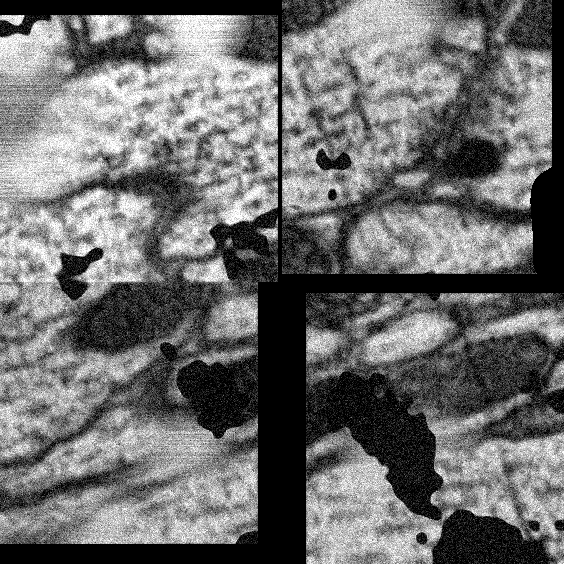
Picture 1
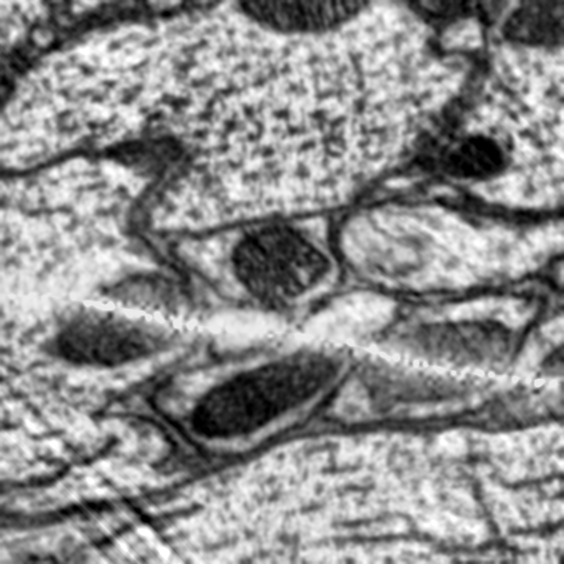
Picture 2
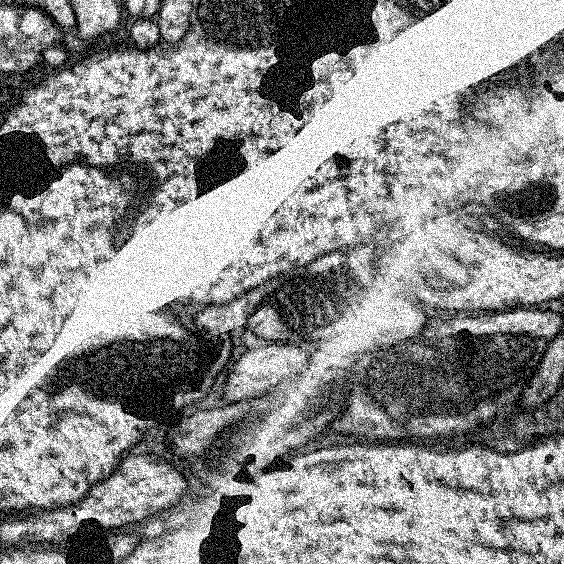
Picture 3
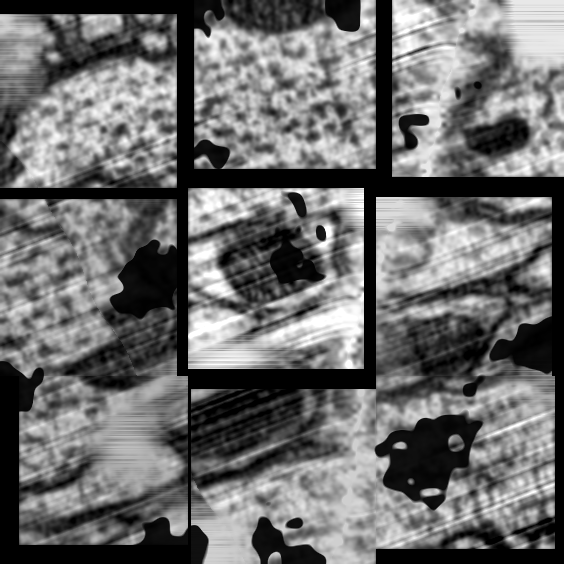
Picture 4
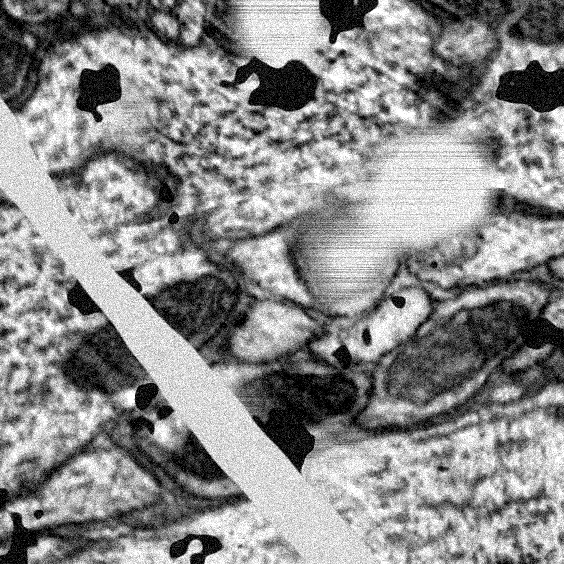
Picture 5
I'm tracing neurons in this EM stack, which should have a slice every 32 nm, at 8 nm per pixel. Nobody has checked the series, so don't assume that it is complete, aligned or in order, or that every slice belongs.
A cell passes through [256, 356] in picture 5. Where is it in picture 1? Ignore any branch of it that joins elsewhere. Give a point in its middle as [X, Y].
[241, 317]

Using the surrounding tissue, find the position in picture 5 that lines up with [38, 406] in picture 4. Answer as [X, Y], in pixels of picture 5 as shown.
[22, 405]

